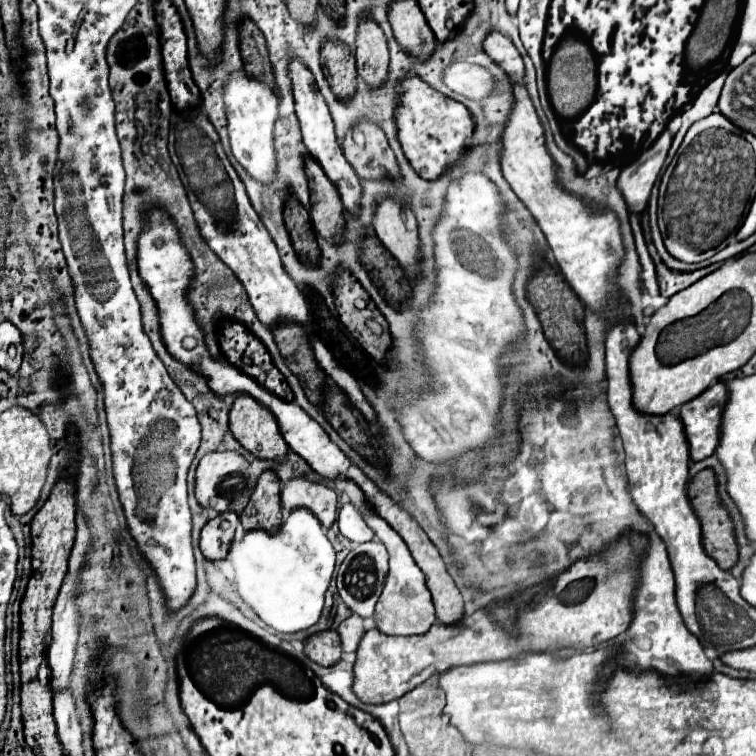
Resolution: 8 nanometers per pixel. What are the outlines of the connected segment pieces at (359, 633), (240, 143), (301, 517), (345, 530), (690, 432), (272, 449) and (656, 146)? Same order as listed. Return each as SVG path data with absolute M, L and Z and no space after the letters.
M351 615L347 617L345 621L341 621L337 633L341 635L341 643L343 643L343 651L349 653L349 651L355 651L359 647L359 641L363 639L365 635L365 621L359 617L359 615Z
M233 73L225 81L225 107L227 107L227 121L229 121L231 151L233 151L235 159L243 165L243 169L255 181L259 181L263 185L271 185L277 177L273 127L275 127L275 119L277 119L279 99L265 83L253 81L245 73Z
M297 507L285 513L277 531L237 529L227 555L233 557L229 567L257 567L251 577L247 575L247 581L241 581L241 573L239 577L235 573L231 583L269 627L279 633L297 633L317 623L335 569L335 549L327 539L327 529L309 509Z
M345 503L339 509L337 523L339 523L339 531L347 539L351 539L355 543L365 543L365 541L371 541L373 539L373 531L367 527L367 523L363 521L361 513L351 503Z
M717 381L677 409L677 415L681 415L685 427L693 461L701 461L715 453L721 437L721 419L727 399L729 389L725 381Z
M239 393L229 411L229 429L233 437L255 457L285 459L287 443L279 431L275 415L251 395Z
M665 129L653 141L653 145L649 149L639 153L635 157L635 161L631 161L627 167L623 167L617 187L621 189L629 211L641 213L645 209L649 191L651 191L653 183L657 181L657 175L665 163L671 141L673 141L673 135L669 133L669 129Z

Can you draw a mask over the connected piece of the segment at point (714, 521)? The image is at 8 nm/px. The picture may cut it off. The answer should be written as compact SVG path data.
M703 469L693 477L693 481L689 485L689 499L691 499L693 511L697 513L697 517L701 521L705 551L719 563L721 569L731 569L739 559L739 547L737 547L737 539L735 539L733 519L731 519L731 515L727 513L727 509L723 507L723 503L719 499L717 477L715 477L713 469Z

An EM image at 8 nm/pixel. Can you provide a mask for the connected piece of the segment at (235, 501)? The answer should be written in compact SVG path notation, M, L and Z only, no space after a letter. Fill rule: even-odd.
M213 451L207 453L197 467L197 487L195 497L203 507L213 507L217 513L235 511L241 513L249 503L249 497L255 489L257 477L251 475L251 463L237 451Z

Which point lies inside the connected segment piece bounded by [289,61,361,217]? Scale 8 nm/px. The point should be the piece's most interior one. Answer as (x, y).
(318, 135)

